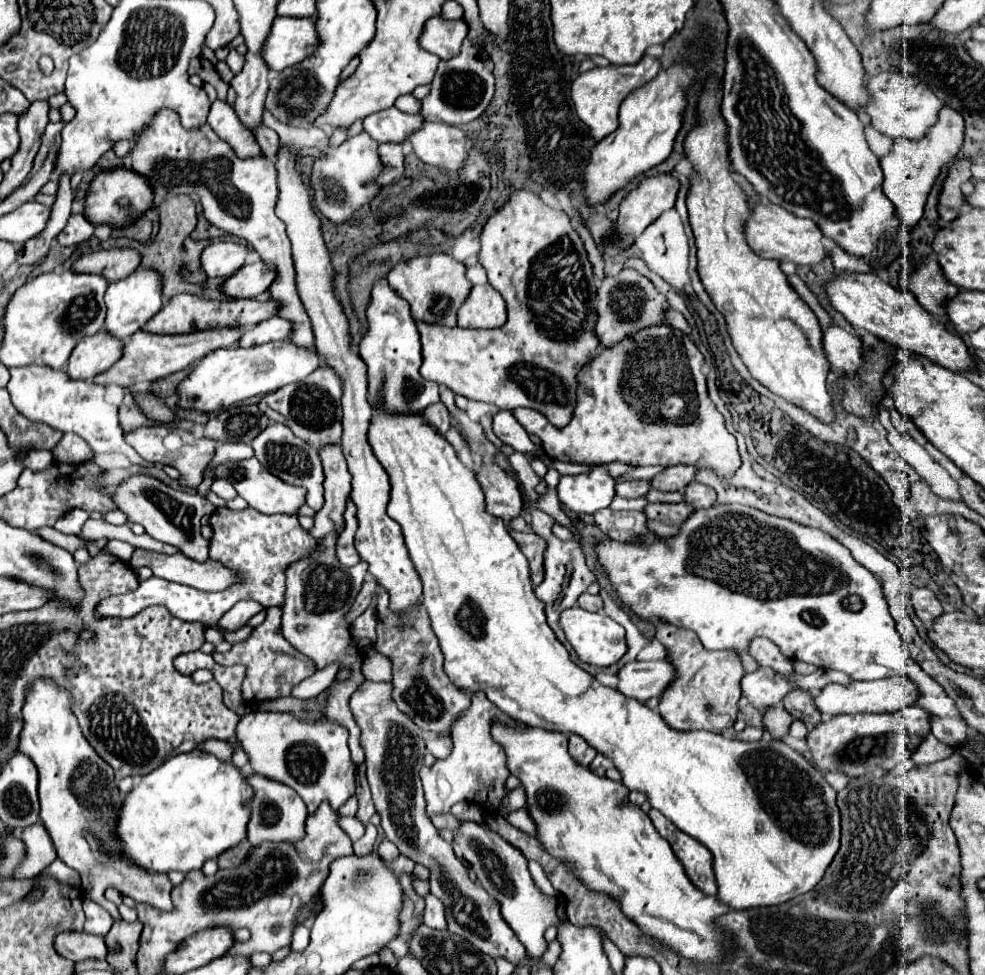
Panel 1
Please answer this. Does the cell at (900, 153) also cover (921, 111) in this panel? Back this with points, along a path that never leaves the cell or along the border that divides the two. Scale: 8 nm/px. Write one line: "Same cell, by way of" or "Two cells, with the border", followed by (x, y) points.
Two cells, with the border (894, 140), (903, 138), (918, 141), (926, 137), (927, 133), (937, 122), (938, 114), (944, 106)

